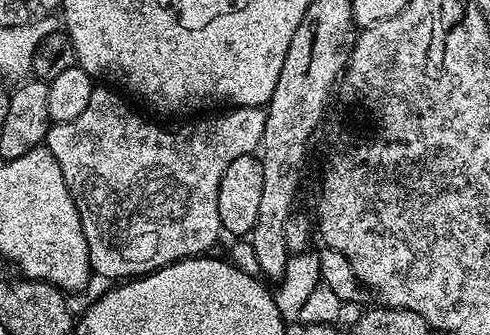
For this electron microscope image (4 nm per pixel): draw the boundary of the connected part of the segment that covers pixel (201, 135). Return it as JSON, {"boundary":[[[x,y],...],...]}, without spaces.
{"boundary":[[[96,86],[89,106],[64,124],[52,123],[45,132],[45,146],[62,167],[65,182],[71,188],[80,213],[95,223],[95,232],[107,248],[91,248],[91,267],[94,275],[108,276],[111,282],[146,276],[178,260],[190,260],[210,253],[221,237],[217,214],[217,190],[221,174],[233,158],[250,156],[260,147],[266,126],[267,113],[262,107],[232,107],[224,116],[208,120],[195,118],[192,124],[180,128],[158,128],[143,116],[138,116],[110,87]]]}

